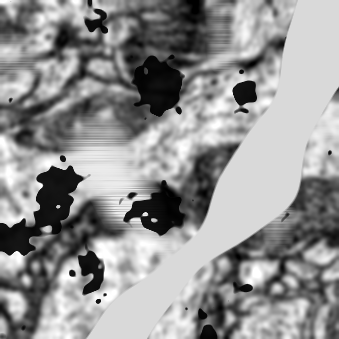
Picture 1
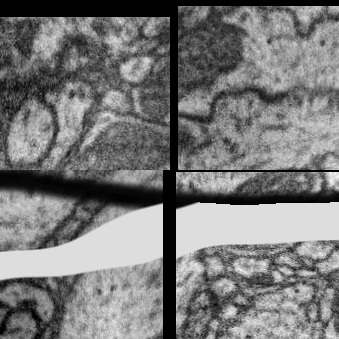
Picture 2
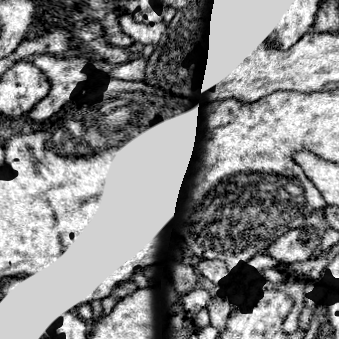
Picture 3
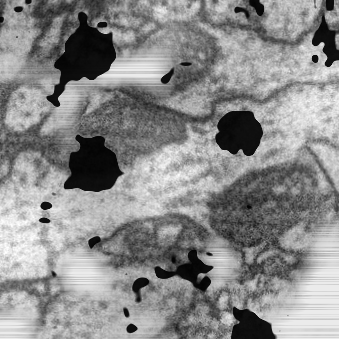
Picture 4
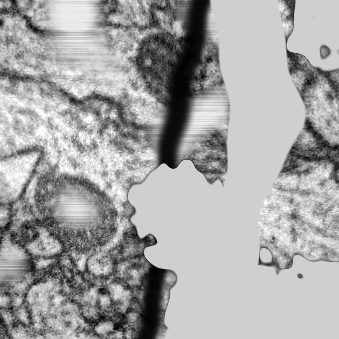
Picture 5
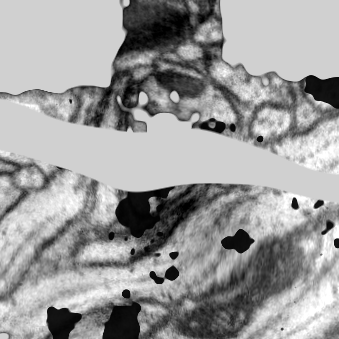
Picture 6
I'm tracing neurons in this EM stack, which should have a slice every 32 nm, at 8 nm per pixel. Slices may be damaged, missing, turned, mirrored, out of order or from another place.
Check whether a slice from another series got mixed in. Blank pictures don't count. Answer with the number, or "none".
6

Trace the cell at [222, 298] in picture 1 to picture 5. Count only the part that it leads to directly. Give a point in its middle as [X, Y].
[120, 294]

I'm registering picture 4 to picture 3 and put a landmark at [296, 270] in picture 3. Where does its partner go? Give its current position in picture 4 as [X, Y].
[303, 261]

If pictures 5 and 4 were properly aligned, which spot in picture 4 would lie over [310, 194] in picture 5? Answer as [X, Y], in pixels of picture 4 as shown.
[32, 192]

